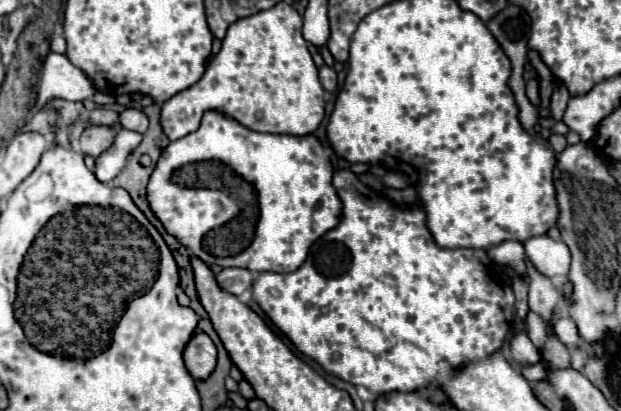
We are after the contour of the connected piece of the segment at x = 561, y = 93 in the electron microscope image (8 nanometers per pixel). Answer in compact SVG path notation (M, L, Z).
M559 85L555 91L553 91L553 97L551 97L551 115L561 121L563 113L565 113L565 107L567 107L567 101L569 101L569 91L565 85Z

